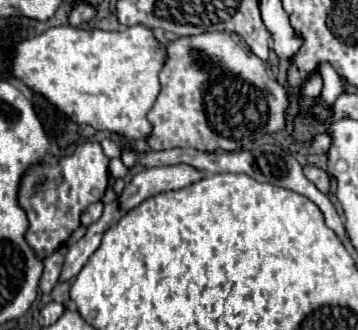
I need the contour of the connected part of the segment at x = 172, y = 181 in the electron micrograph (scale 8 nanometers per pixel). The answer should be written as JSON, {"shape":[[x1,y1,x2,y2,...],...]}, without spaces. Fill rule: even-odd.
{"shape":[[171,165,171,167,153,167,137,173,131,177,131,181,125,185,123,193,117,197,119,209,123,213,131,211,139,203,143,203,147,197,153,197,163,191,181,189,187,187,203,177,201,171,189,167,189,165]]}

